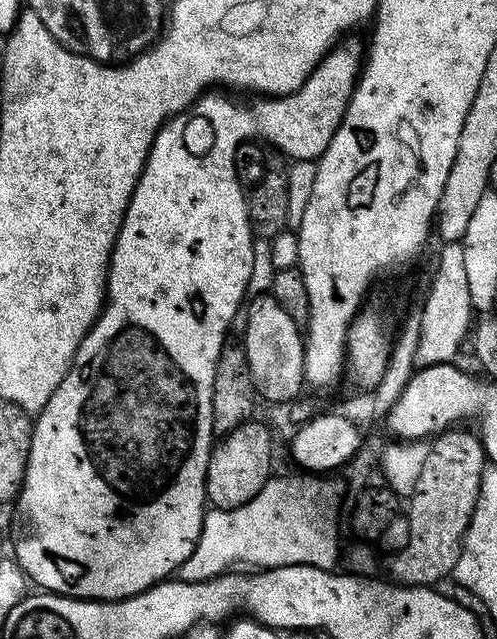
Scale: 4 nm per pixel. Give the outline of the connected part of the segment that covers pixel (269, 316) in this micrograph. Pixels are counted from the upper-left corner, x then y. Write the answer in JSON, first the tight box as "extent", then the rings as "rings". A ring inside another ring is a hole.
{"extent":[240,294,306,405],"rings":[[[272,294],[253,298],[251,304],[244,308],[244,316],[245,313],[246,333],[240,337],[240,343],[246,350],[254,391],[261,399],[263,396],[274,404],[289,405],[303,395],[302,388],[306,384],[306,341],[303,329]]]}

